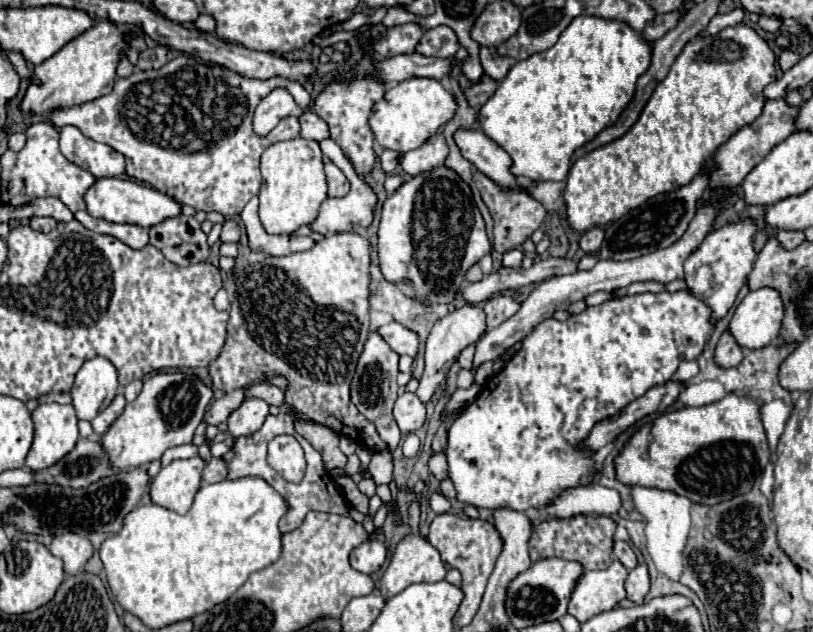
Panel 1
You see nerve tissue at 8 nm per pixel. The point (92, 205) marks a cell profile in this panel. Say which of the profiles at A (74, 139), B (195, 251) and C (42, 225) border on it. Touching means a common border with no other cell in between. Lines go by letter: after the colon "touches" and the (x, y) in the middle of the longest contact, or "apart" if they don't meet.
A: touches (110, 176)
B: touches (164, 220)
C: apart

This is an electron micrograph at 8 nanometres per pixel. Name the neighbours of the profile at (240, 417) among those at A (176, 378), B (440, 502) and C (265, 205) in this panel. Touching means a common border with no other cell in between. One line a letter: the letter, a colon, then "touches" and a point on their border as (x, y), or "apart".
A: apart
B: apart
C: apart

